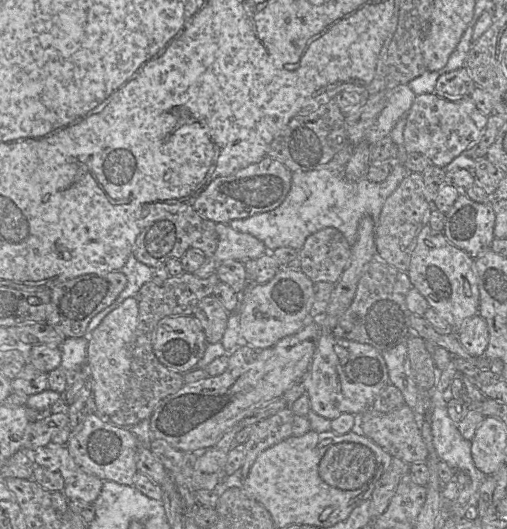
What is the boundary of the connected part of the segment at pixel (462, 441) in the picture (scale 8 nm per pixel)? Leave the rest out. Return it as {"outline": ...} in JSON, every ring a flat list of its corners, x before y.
{"outline":[[438,386,434,394,434,403,431,426,433,444,438,455,449,466,467,473,480,484,483,476,475,467,471,455,471,442,461,435,457,424,449,417,447,402]]}

